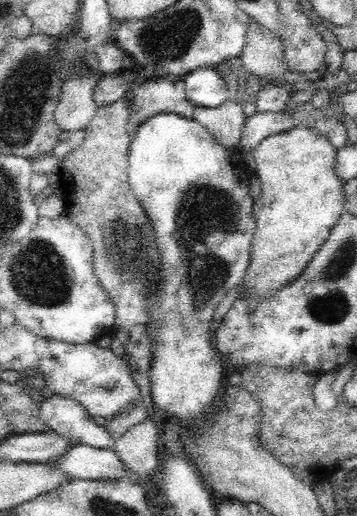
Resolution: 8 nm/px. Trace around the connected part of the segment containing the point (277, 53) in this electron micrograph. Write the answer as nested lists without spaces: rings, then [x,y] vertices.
[[[254,20],[247,24],[245,46],[240,57],[245,74],[273,76],[283,74],[289,68],[281,39]]]

